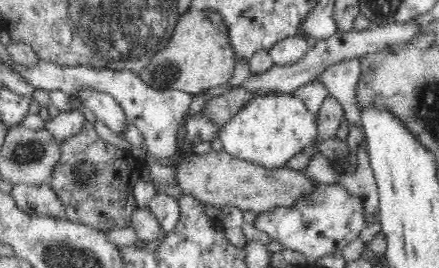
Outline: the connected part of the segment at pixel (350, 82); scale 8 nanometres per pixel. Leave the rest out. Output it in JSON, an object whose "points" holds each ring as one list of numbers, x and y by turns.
{"points":[[350,58,330,65,320,73,319,80,340,104,344,107,344,120,349,124,361,124,360,108,355,104,355,91,361,77,359,58]]}

